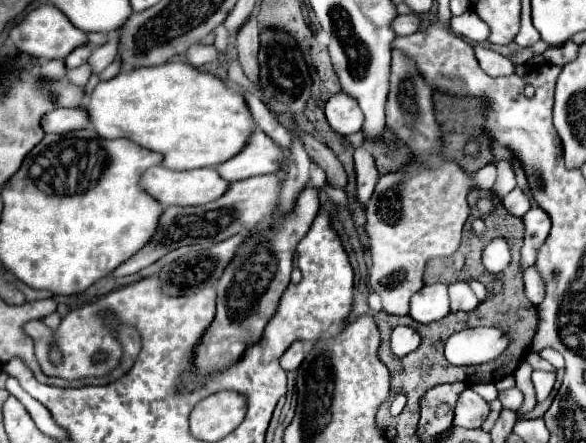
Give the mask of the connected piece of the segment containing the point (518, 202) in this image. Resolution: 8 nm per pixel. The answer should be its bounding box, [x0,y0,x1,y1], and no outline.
[501,187,531,217]

